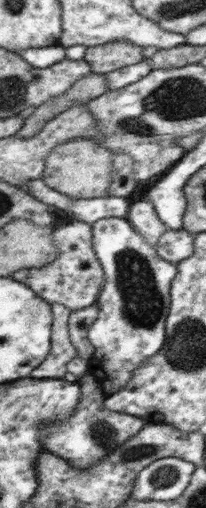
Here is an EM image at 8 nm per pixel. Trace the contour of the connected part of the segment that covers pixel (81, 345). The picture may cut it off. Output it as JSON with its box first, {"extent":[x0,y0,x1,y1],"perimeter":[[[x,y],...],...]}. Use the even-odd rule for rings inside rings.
{"extent":[68,305,98,362],"perimeter":[[[98,305],[86,309],[72,311],[68,320],[69,337],[77,350],[78,358],[90,362],[95,352],[95,346],[89,341],[88,330],[98,317]]]}

